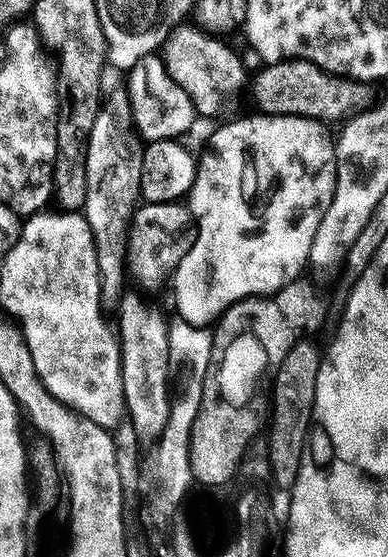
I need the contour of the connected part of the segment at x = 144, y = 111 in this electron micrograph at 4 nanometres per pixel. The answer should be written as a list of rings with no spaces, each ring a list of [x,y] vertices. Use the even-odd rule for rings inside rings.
[[[156,53],[139,59],[132,70],[128,71],[127,78],[129,78],[129,110],[133,113],[131,125],[146,143],[180,139],[183,136],[181,134],[187,133],[192,128],[193,121],[198,121],[199,115],[191,104],[191,96],[187,96],[187,92],[183,92],[183,88],[179,88],[179,84],[175,84],[175,80],[171,80],[167,68],[161,63],[161,59]]]

